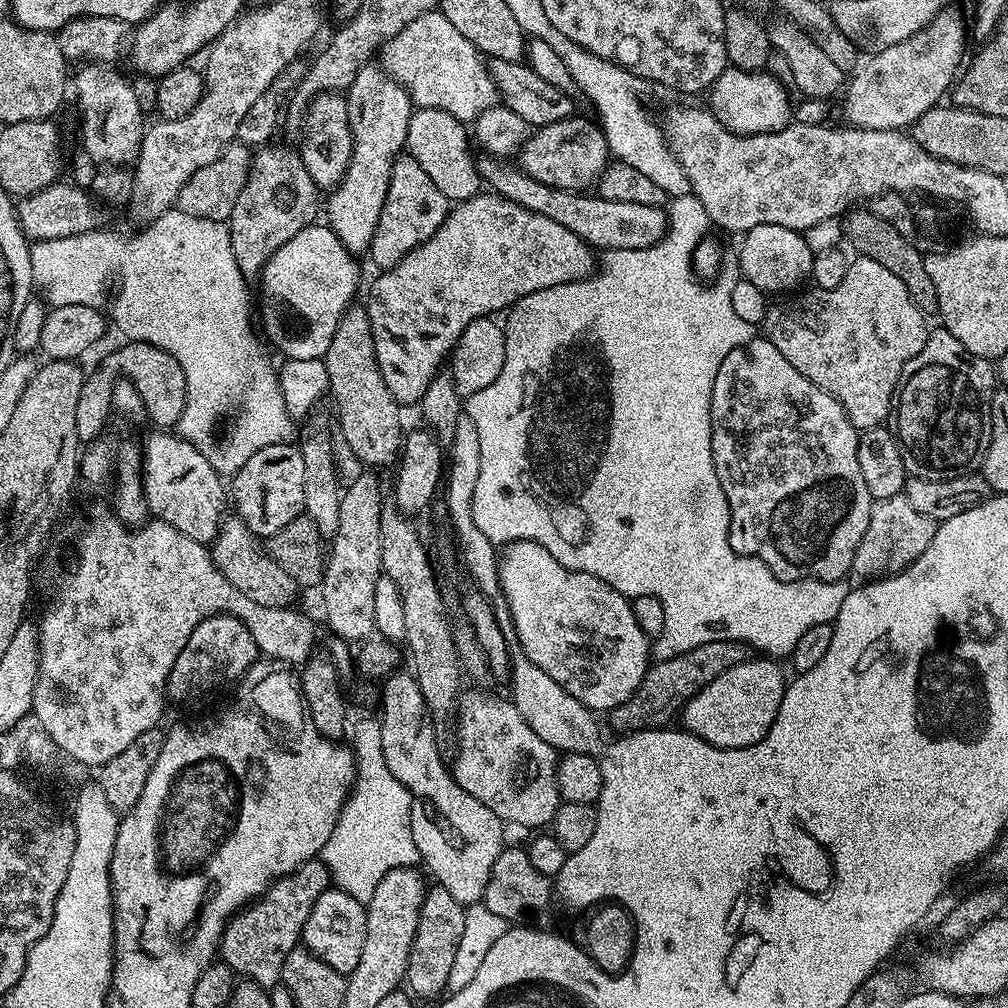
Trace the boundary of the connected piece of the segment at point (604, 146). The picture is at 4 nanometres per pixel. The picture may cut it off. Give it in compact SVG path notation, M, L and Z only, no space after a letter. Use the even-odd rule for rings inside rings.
M573 114L535 129L518 153L518 167L546 186L584 192L597 183L610 163L608 143L597 123Z

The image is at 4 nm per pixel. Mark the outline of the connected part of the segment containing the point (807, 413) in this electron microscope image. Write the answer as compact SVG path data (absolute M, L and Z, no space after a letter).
M757 338L730 350L726 358L722 358L722 366L718 366L718 374L714 378L712 397L710 398L710 422L712 423L712 461L718 474L718 482L726 494L726 502L730 510L730 546L739 556L755 556L769 568L780 580L841 580L852 572L854 550L858 550L858 542L862 542L862 534L866 534L866 526L870 526L870 510L873 498L870 490L866 490L866 482L862 478L862 470L858 467L858 442L860 432L850 422L846 410L829 392L819 388L806 374L798 374L786 357L767 338Z

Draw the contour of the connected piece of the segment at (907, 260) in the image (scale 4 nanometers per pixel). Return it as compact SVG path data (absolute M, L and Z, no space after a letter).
M856 206L843 213L842 223L844 240L856 256L874 258L874 262L879 262L882 266L886 266L886 270L892 271L900 279L902 286L906 286L914 306L918 306L920 312L925 314L936 312L938 294L934 294L934 282L930 282L930 274L926 274L922 252L912 245L913 241L909 237L903 236L890 222L884 221L878 214L864 206Z

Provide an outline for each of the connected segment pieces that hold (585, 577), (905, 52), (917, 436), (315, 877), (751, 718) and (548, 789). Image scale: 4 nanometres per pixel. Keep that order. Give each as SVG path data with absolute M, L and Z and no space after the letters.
M516 540L514 543L507 545L505 552L499 557L497 574L500 579L501 590L504 592L506 602L509 603L510 614L513 615L514 629L517 631L518 642L521 643L526 658L530 658L562 690L568 691L578 702L584 704L585 707L591 709L596 714L607 714L612 711L614 706L626 702L626 698L630 698L630 694L634 694L634 690L638 690L642 678L647 674L650 667L650 637L643 632L642 626L638 624L638 618L635 617L635 612L632 609L633 601L618 590L614 590L606 582L602 582L590 574L586 574L585 572L571 572L566 566L562 566L558 562L558 558L554 558L554 554L550 554L550 550L546 550L546 546L542 546L533 540Z
M947 6L912 37L874 51L876 53L853 78L851 75L845 87L845 123L855 128L878 130L911 127L927 110L937 107L943 101L943 95L945 97L949 93L965 63L964 47L968 40L970 32L966 27L965 13L963 16L954 6Z
M933 331L926 346L906 362L886 421L909 476L949 480L979 473L990 446L990 406L997 388L993 361L970 354L954 334Z
M319 858L307 860L290 875L274 881L264 893L241 908L225 924L224 933L220 935L219 959L230 965L237 977L253 980L266 990L279 985L286 954L301 943L306 918L310 918L310 910L314 910L318 894L329 887L329 870Z
M749 658L738 666L730 666L726 674L718 674L710 686L703 688L682 709L683 727L698 738L710 742L710 746L719 748L742 748L749 744L756 744L770 730L774 718L778 714L778 706L784 697L786 676L780 673L780 668L772 658Z
M472 692L461 695L458 700L458 724L460 720L460 729L456 732L456 761L451 761L450 771L456 777L458 786L462 786L462 790L466 790L466 794L474 794L474 798L478 798L478 802L482 802L482 806L490 806L490 810L494 810L494 814L498 814L498 818L503 820L505 825L521 824L524 828L536 828L532 830L540 830L543 826L551 825L554 814L560 809L562 803L560 799L560 791L556 785L556 765L558 763L558 752L553 749L549 743L544 742L542 738L538 738L530 726L526 724L525 719L512 704L511 699L504 698L499 700L496 696L491 696L488 692Z

